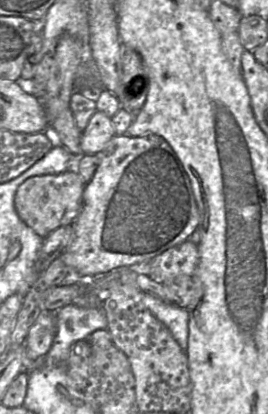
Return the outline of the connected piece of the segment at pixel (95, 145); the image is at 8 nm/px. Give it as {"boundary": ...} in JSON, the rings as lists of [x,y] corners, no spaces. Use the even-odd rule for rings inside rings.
{"boundary":[[[97,110],[89,120],[85,130],[82,131],[82,154],[101,155],[114,135],[116,134],[111,117]]]}

